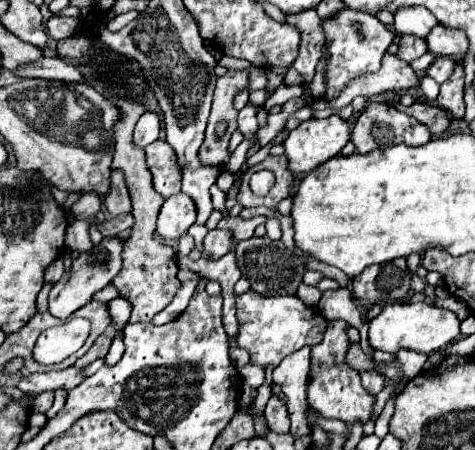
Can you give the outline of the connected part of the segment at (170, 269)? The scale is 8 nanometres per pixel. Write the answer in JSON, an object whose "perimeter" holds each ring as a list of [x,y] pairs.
{"perimeter":[[[108,95],[106,99],[112,105],[116,105],[122,113],[122,117],[112,127],[112,131],[114,131],[112,167],[124,171],[126,185],[128,185],[128,191],[132,197],[132,215],[134,215],[134,227],[132,227],[130,239],[126,241],[126,247],[122,253],[122,259],[124,259],[122,271],[116,275],[112,285],[118,289],[120,297],[130,301],[130,305],[132,305],[130,323],[140,323],[140,321],[150,321],[158,311],[162,311],[176,297],[182,283],[176,277],[178,265],[176,265],[176,255],[174,255],[172,247],[164,245],[154,235],[156,217],[158,217],[158,211],[160,211],[164,199],[152,187],[152,175],[150,175],[146,161],[144,161],[144,149],[138,147],[132,139],[134,125],[140,119],[140,115],[146,111],[146,105],[144,105],[144,101],[128,99],[128,97],[116,97],[116,95]]]}

